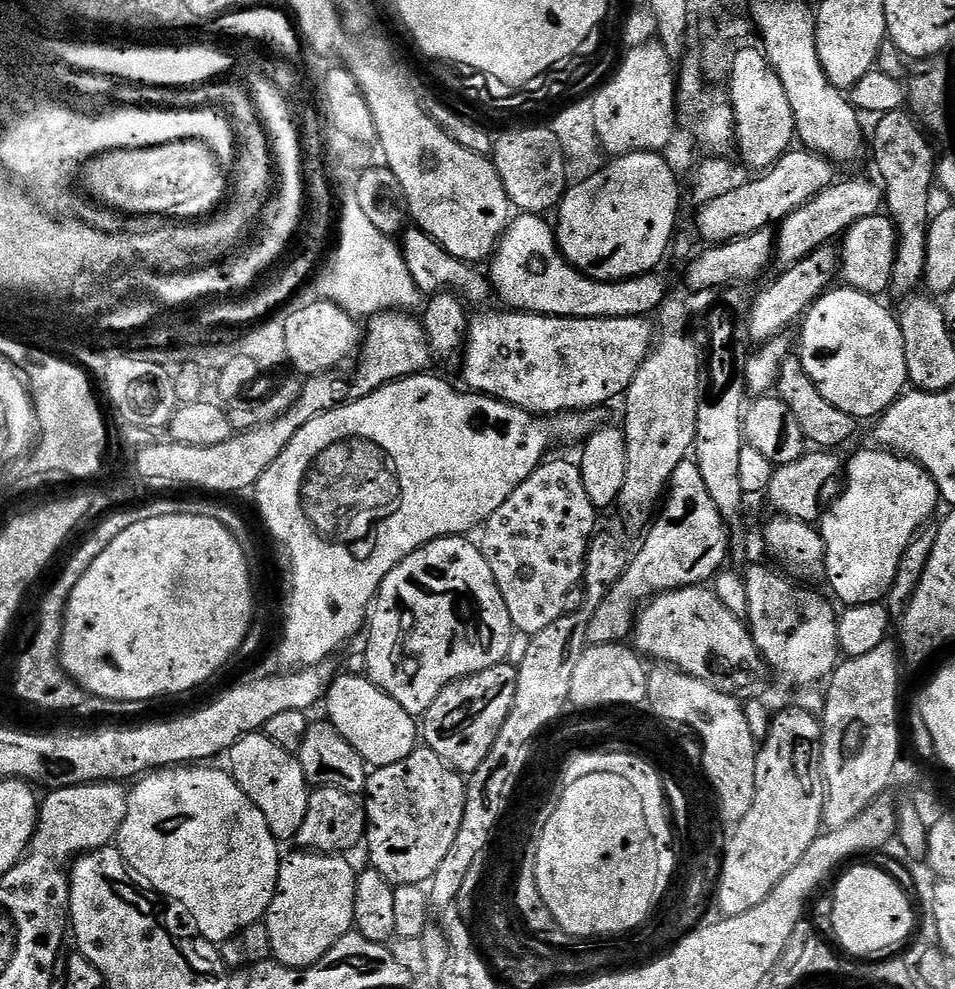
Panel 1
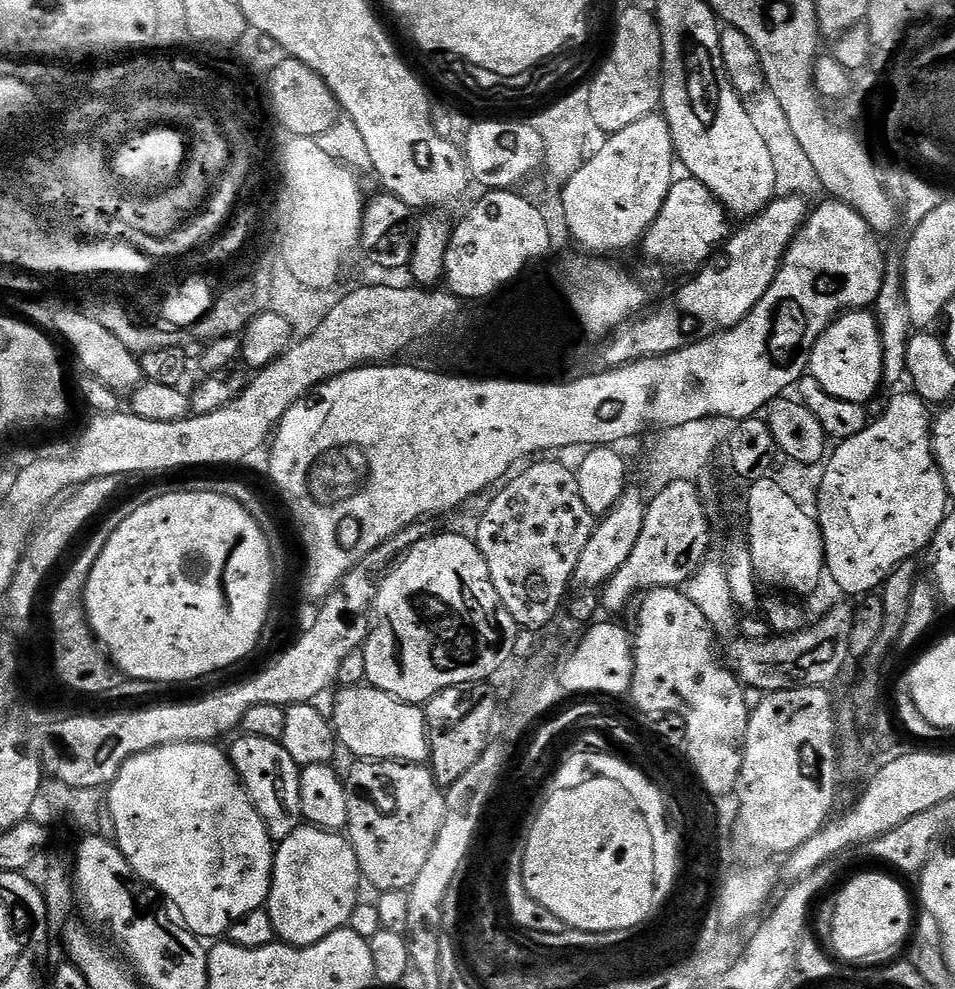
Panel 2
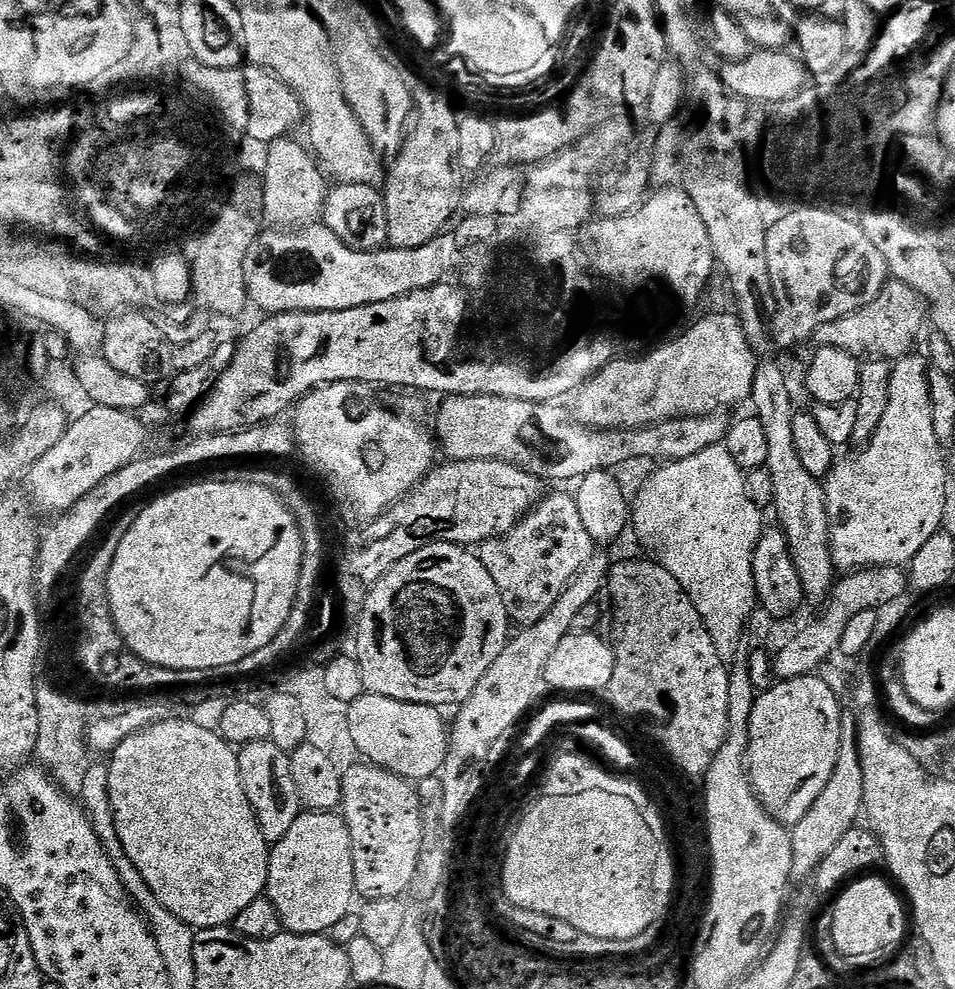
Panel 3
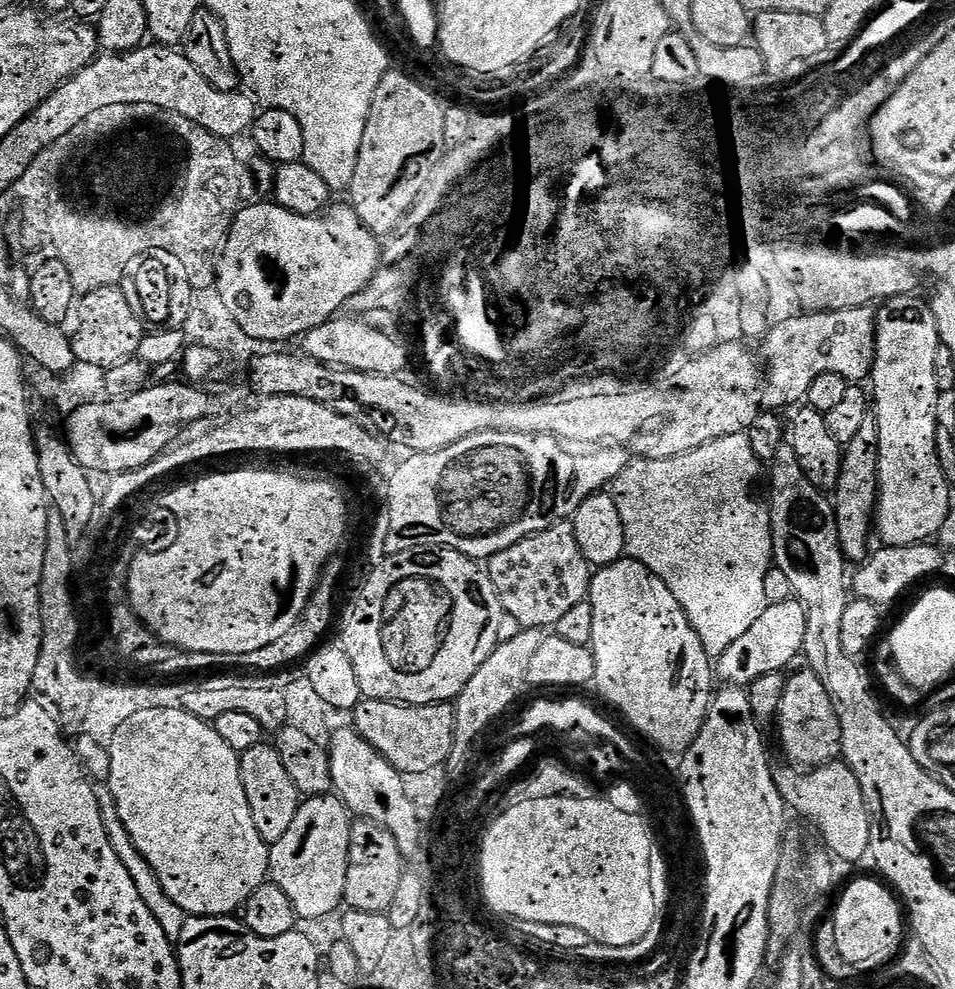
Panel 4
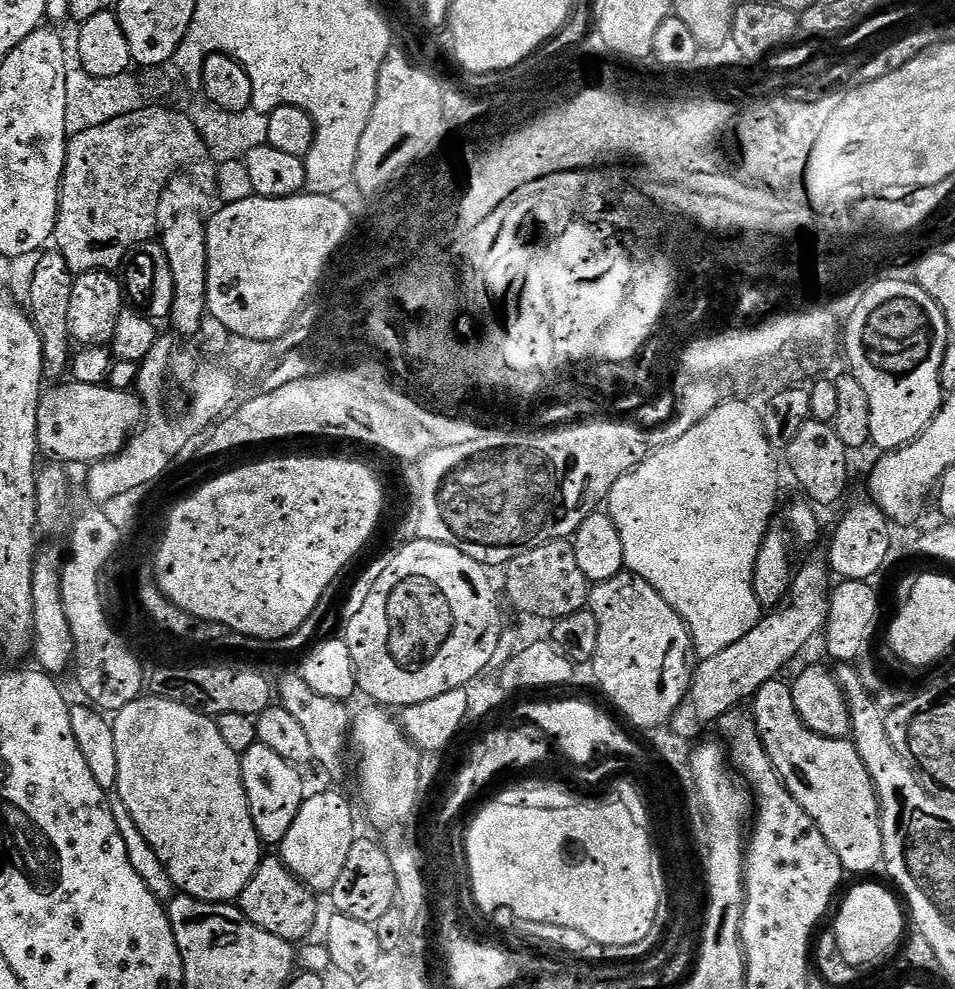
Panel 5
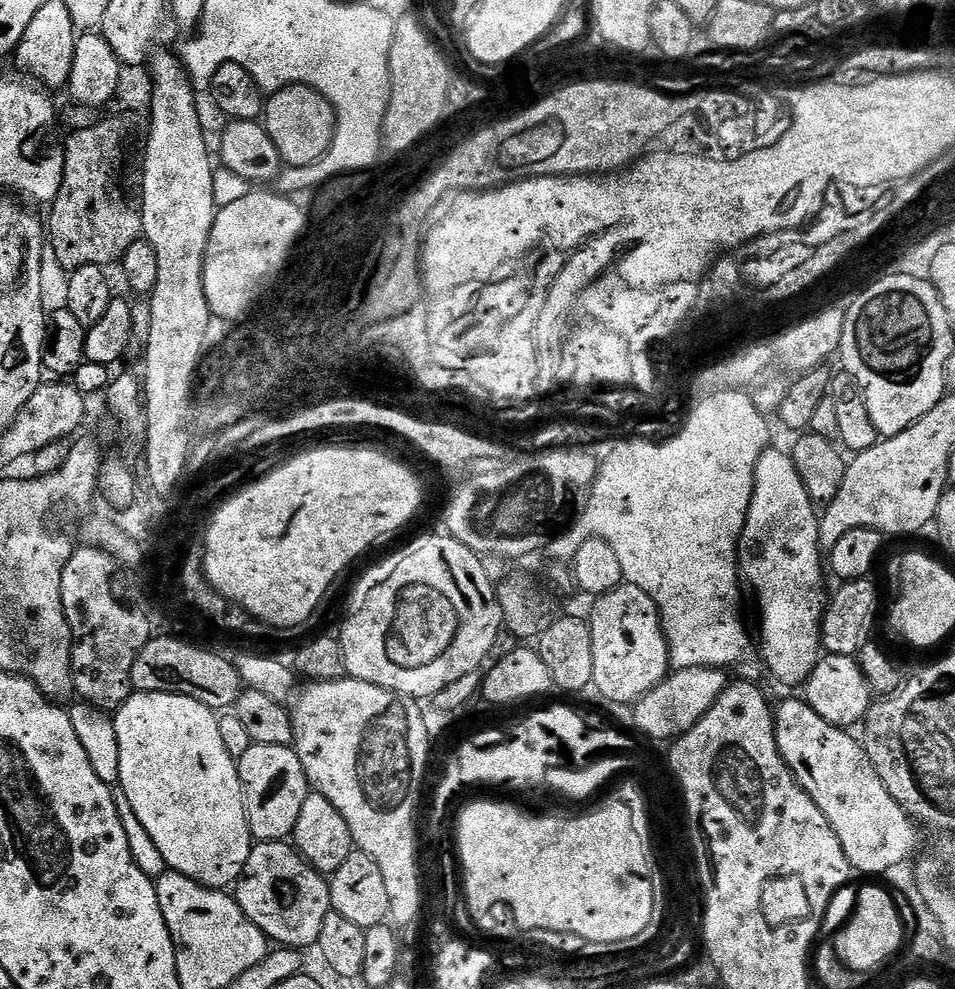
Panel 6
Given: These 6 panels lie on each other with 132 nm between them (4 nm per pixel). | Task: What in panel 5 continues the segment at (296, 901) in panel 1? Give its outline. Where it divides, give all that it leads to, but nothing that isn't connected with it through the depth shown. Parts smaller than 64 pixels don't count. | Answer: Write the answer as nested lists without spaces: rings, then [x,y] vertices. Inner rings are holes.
[[[316,792],[307,797],[304,805],[294,818],[294,826],[286,833],[286,838],[278,846],[279,859],[284,865],[316,894],[331,893],[334,882],[342,875],[346,867],[346,857],[350,846],[358,838],[356,820],[352,817],[352,808],[340,792]]]

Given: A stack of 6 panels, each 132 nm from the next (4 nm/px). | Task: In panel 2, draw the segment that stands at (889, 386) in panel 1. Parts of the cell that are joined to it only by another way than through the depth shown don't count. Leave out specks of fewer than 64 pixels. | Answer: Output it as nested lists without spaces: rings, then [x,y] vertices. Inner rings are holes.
[[[857,310],[836,317],[818,338],[810,353],[810,374],[834,398],[867,405],[882,385],[881,343],[876,317],[871,311]]]

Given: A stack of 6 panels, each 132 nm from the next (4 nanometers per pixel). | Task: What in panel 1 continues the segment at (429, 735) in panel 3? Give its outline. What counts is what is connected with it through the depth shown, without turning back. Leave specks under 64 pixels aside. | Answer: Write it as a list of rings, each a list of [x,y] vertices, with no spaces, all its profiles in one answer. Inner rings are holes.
[[[337,675],[328,687],[327,704],[327,719],[336,727],[338,734],[342,734],[342,738],[346,738],[346,742],[358,750],[365,764],[373,769],[402,762],[402,758],[406,758],[418,746],[417,717],[402,710],[402,706],[398,706],[390,694],[372,683],[367,675]]]

